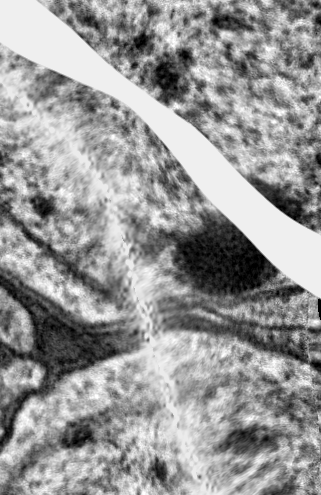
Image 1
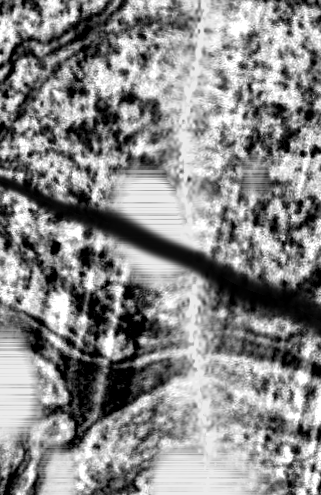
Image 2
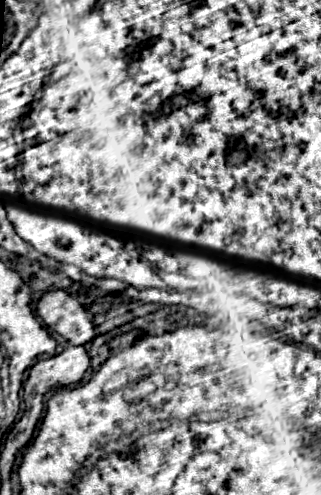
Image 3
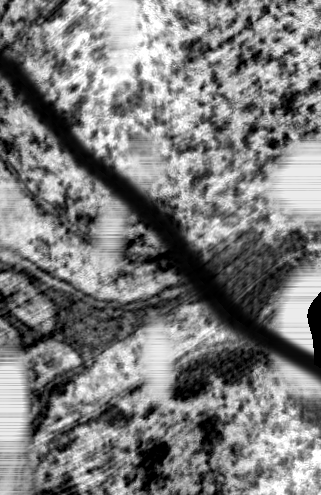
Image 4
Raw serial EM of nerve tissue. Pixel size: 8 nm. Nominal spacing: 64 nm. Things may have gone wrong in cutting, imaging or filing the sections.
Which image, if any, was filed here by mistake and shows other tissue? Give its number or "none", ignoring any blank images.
none

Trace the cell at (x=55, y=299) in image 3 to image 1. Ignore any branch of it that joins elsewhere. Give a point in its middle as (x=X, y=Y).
(x=10, y=321)

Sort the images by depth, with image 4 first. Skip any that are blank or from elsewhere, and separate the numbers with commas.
4, 1, 2, 3

